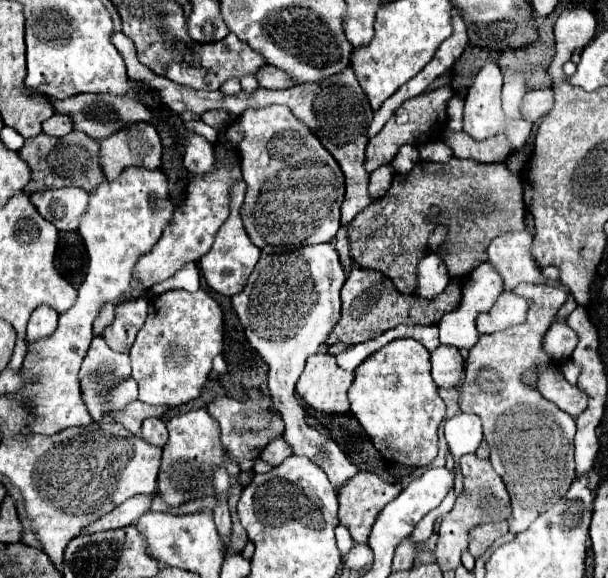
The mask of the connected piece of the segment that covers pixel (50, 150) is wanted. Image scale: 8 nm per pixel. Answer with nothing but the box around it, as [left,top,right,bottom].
[18,131,104,195]

